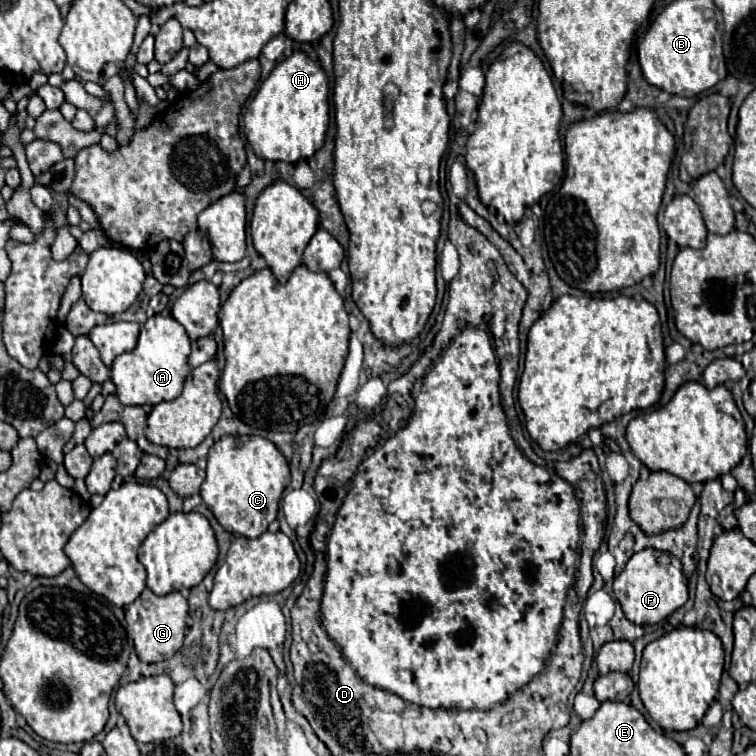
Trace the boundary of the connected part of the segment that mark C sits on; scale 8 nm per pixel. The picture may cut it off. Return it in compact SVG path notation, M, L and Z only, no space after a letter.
M225 435L209 449L201 497L229 533L259 537L277 519L279 499L289 483L289 463L275 443L259 435Z

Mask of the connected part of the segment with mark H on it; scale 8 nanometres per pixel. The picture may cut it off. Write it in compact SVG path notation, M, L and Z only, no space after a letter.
M295 51L277 63L271 75L261 83L257 95L249 103L251 115L243 117L245 135L261 159L297 163L311 159L323 147L329 125L329 81L321 65L303 51Z

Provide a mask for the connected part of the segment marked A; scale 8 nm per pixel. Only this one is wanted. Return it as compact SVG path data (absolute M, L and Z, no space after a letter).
M153 315L141 327L137 347L129 353L119 355L111 367L111 379L117 385L117 397L123 405L157 405L163 401L173 401L181 395L185 377L191 367L187 357L191 353L191 341L185 327L173 317Z

